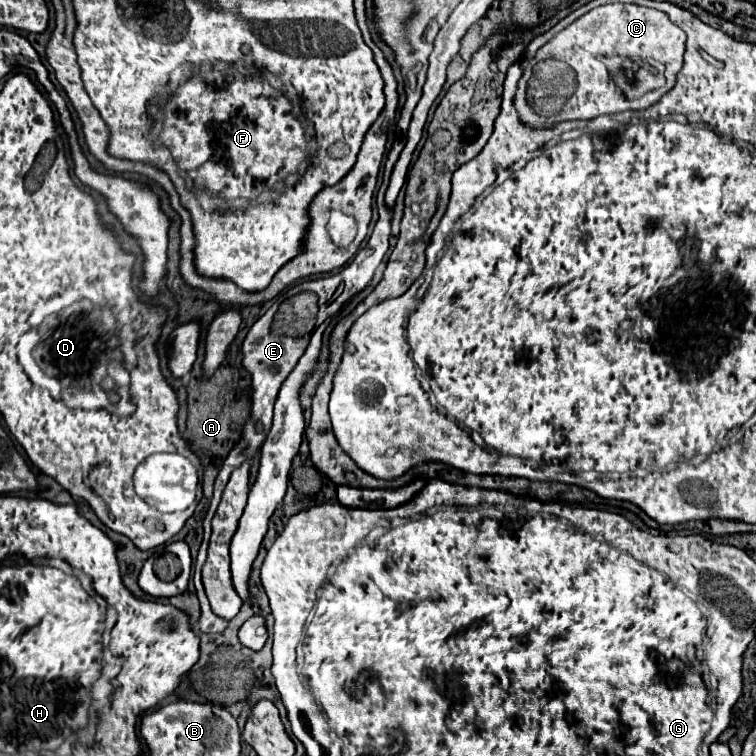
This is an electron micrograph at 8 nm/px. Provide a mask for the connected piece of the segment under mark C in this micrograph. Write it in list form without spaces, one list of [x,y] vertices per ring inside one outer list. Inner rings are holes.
[[[606,4],[590,10],[576,22],[572,22],[568,28],[558,32],[546,46],[542,46],[540,56],[536,60],[546,60],[548,56],[558,60],[558,50],[564,56],[564,50],[568,50],[570,58],[608,58],[608,56],[620,56],[620,58],[630,58],[636,60],[638,56],[644,56],[646,60],[656,60],[660,62],[666,72],[676,74],[682,64],[684,64],[684,44],[686,44],[686,34],[682,28],[674,26],[670,18],[652,8],[636,6],[636,4]]]

